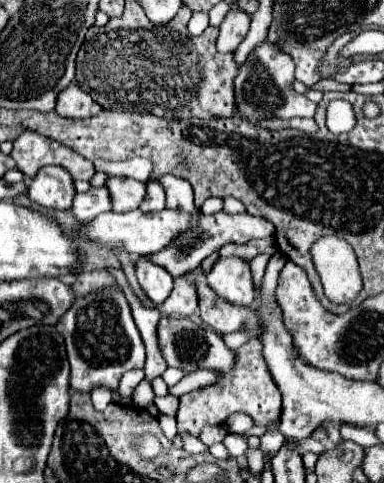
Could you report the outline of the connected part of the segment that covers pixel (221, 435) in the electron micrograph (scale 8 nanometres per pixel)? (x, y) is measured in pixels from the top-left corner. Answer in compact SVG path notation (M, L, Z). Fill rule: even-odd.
M205 427L205 429L201 431L199 439L209 447L209 445L213 445L213 443L221 443L221 441L225 439L225 435L227 435L227 431L225 431L223 427Z

